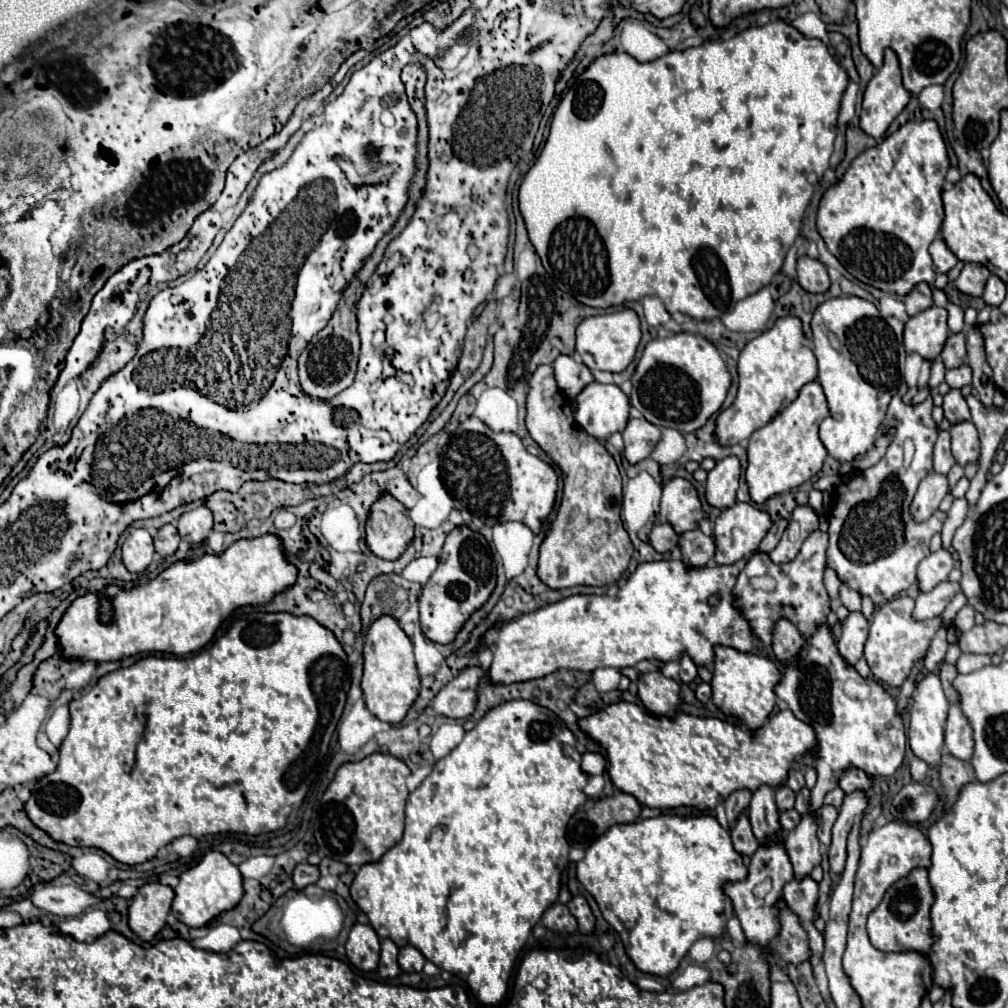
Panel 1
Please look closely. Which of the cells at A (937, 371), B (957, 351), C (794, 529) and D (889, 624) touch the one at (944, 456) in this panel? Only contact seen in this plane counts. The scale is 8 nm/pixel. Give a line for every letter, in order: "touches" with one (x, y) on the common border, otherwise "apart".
A: apart
B: apart
C: apart
D: apart

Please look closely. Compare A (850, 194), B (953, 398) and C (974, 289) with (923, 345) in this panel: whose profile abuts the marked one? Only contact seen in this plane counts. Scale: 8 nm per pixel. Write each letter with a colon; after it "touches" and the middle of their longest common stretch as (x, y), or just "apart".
A: touches (947, 316)
B: apart
C: apart

